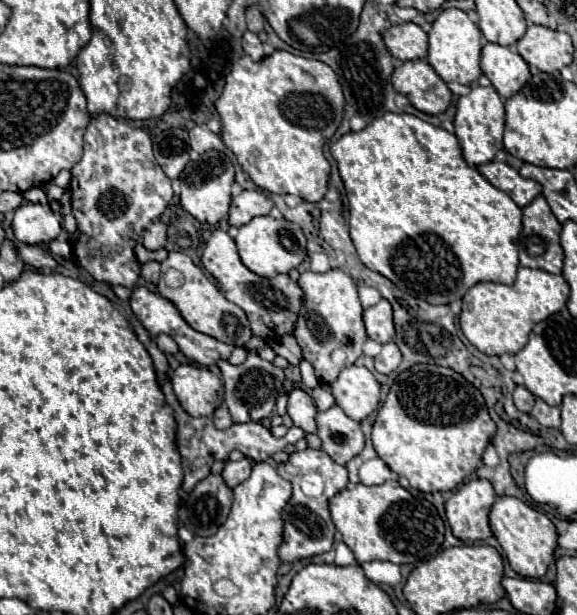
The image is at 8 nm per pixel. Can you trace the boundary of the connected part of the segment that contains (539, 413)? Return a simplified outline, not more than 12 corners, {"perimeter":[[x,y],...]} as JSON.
{"perimeter":[[535,400],[531,414],[541,426],[559,428],[559,408]]}

